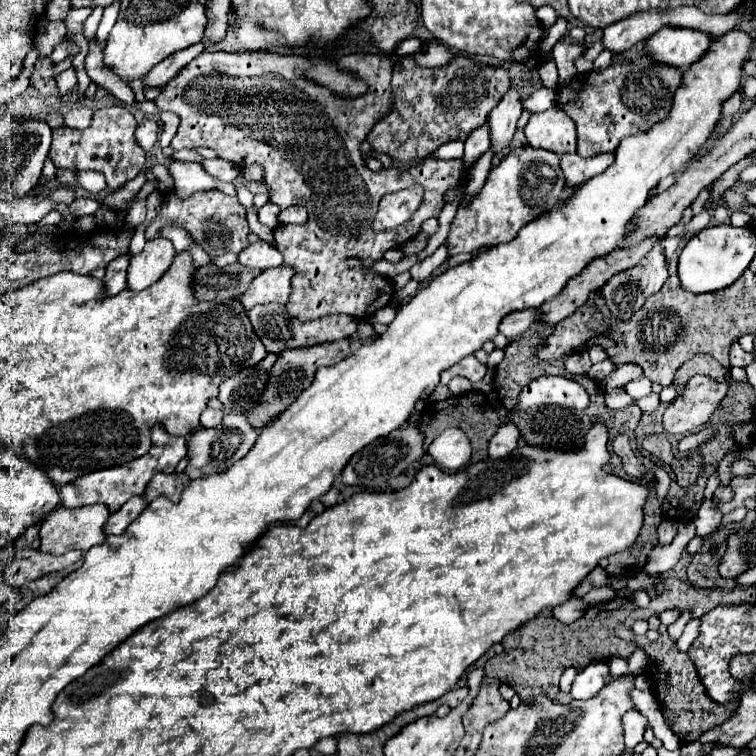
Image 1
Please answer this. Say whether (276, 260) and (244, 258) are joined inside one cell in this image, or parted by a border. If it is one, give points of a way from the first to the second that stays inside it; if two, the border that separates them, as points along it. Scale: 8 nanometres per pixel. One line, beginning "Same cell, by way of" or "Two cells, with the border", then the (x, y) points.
Same cell, by way of (250, 253)

